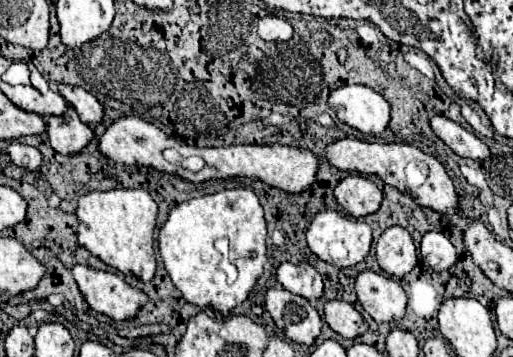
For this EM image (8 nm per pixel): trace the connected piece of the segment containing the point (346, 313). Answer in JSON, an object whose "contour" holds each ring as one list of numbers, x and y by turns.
{"contour":[[331,300,325,304,325,320,341,338,349,340,355,340,369,330,365,318,349,302,343,300]]}

